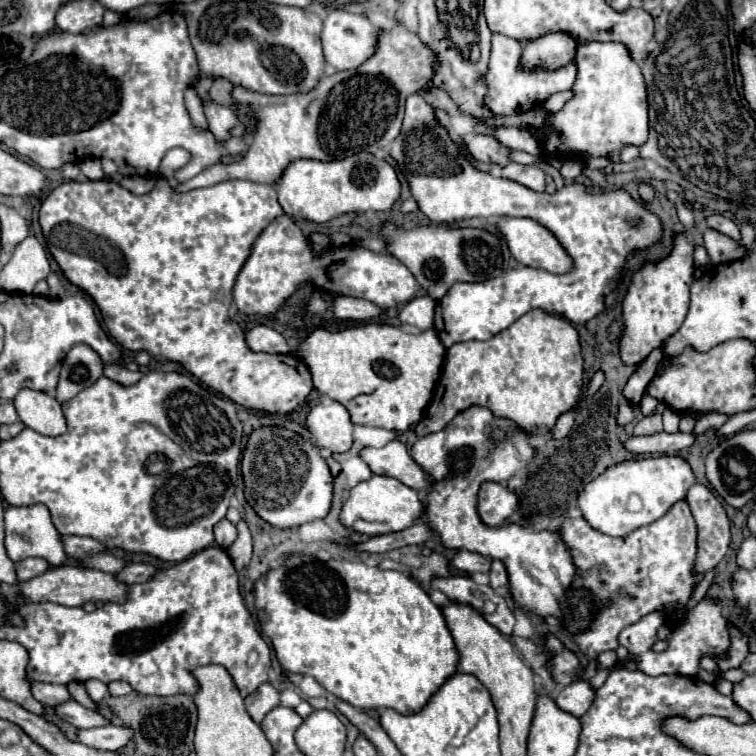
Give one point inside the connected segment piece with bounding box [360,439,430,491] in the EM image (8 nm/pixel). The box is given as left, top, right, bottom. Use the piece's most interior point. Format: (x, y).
(392, 460)

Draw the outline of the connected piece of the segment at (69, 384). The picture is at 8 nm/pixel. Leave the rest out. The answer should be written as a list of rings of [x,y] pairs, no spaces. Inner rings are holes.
[[[74,345],[66,355],[58,381],[58,401],[64,403],[76,397],[82,389],[88,389],[102,377],[102,361],[88,345]]]

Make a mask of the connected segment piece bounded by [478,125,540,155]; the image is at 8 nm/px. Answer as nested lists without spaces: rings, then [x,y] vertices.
[[[478,125],[478,131],[484,133],[484,135],[496,135],[496,139],[514,149],[514,151],[526,151],[526,153],[532,153],[532,155],[540,155],[540,141],[534,133],[526,131],[526,129],[518,129],[518,127],[500,127],[496,131],[488,129],[488,127],[482,127]]]

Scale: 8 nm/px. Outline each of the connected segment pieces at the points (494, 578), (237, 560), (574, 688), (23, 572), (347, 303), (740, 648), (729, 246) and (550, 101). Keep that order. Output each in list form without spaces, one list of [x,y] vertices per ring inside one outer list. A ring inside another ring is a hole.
[[[492,561],[492,569],[490,569],[490,585],[494,589],[508,585],[508,573],[502,561]]]
[[[244,520],[236,525],[238,531],[238,537],[230,547],[228,547],[227,552],[232,561],[234,561],[234,567],[236,571],[242,571],[248,563],[250,563],[252,552],[253,552],[253,542],[249,527]]]
[[[578,679],[578,681],[574,681],[572,685],[564,687],[554,701],[556,701],[556,705],[558,705],[562,711],[572,713],[572,715],[576,715],[576,717],[582,717],[582,715],[588,711],[588,707],[592,705],[592,701],[594,701],[594,691],[592,691],[592,687],[588,685],[588,681]]]
[[[28,557],[28,559],[16,563],[16,575],[18,575],[20,581],[30,581],[32,577],[38,577],[38,575],[46,573],[48,567],[50,565],[44,559],[40,559],[40,557]]]
[[[338,297],[334,299],[334,315],[336,319],[356,319],[356,321],[372,321],[384,315],[384,309],[356,297]]]
[[[728,625],[728,633],[730,633],[730,649],[728,649],[728,657],[718,657],[714,655],[712,659],[718,663],[720,669],[730,669],[730,667],[740,667],[740,663],[746,659],[746,655],[750,653],[750,641],[748,635],[742,633],[736,625]]]
[[[714,229],[704,231],[704,245],[706,245],[706,251],[708,251],[712,265],[736,261],[736,259],[742,259],[748,255],[748,249],[744,245],[740,245],[738,241],[730,239]]]
[[[572,91],[556,93],[556,95],[552,95],[552,97],[548,97],[548,99],[544,101],[544,107],[546,107],[548,111],[558,111],[558,109],[564,107],[564,103],[566,103],[570,97],[572,97]]]

